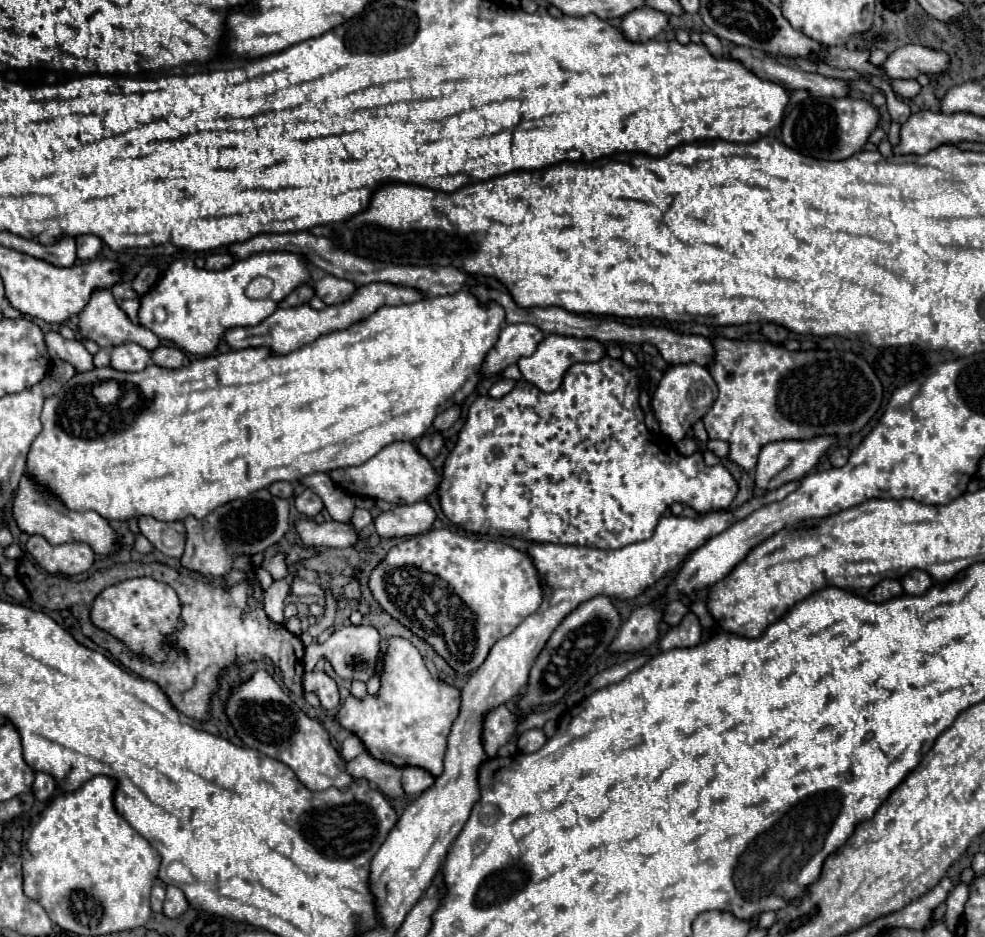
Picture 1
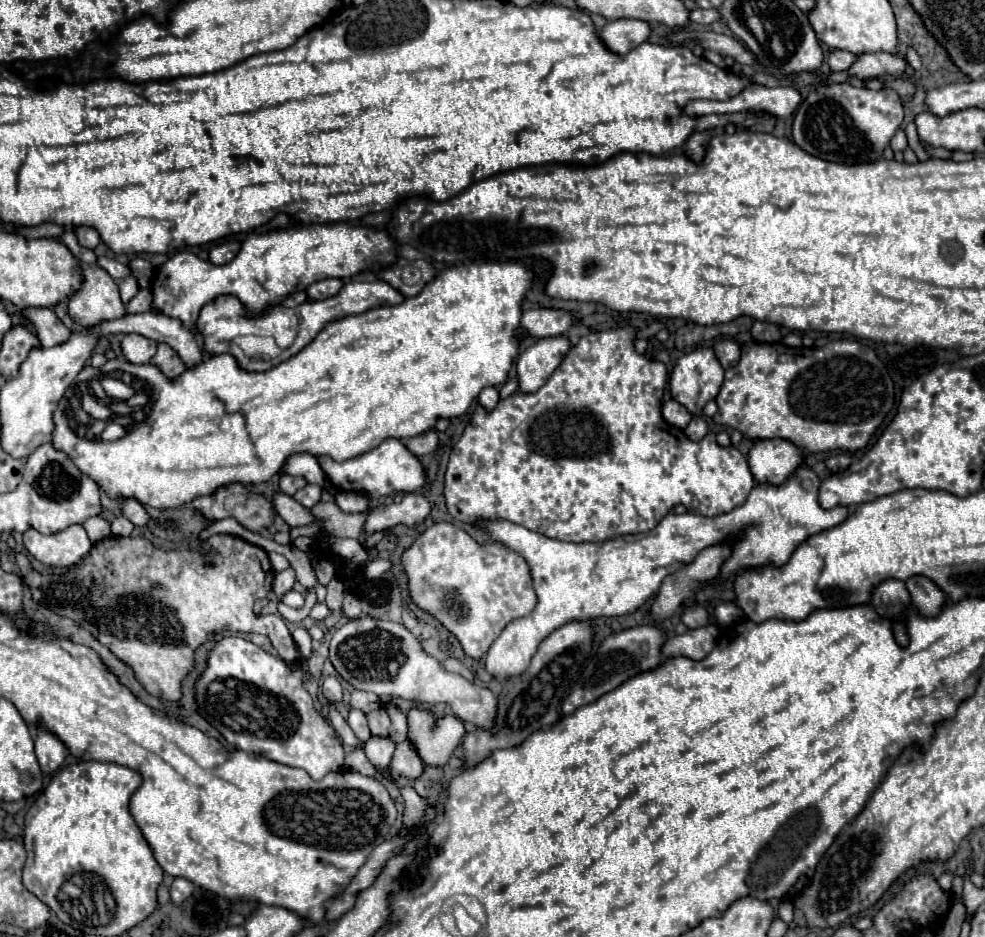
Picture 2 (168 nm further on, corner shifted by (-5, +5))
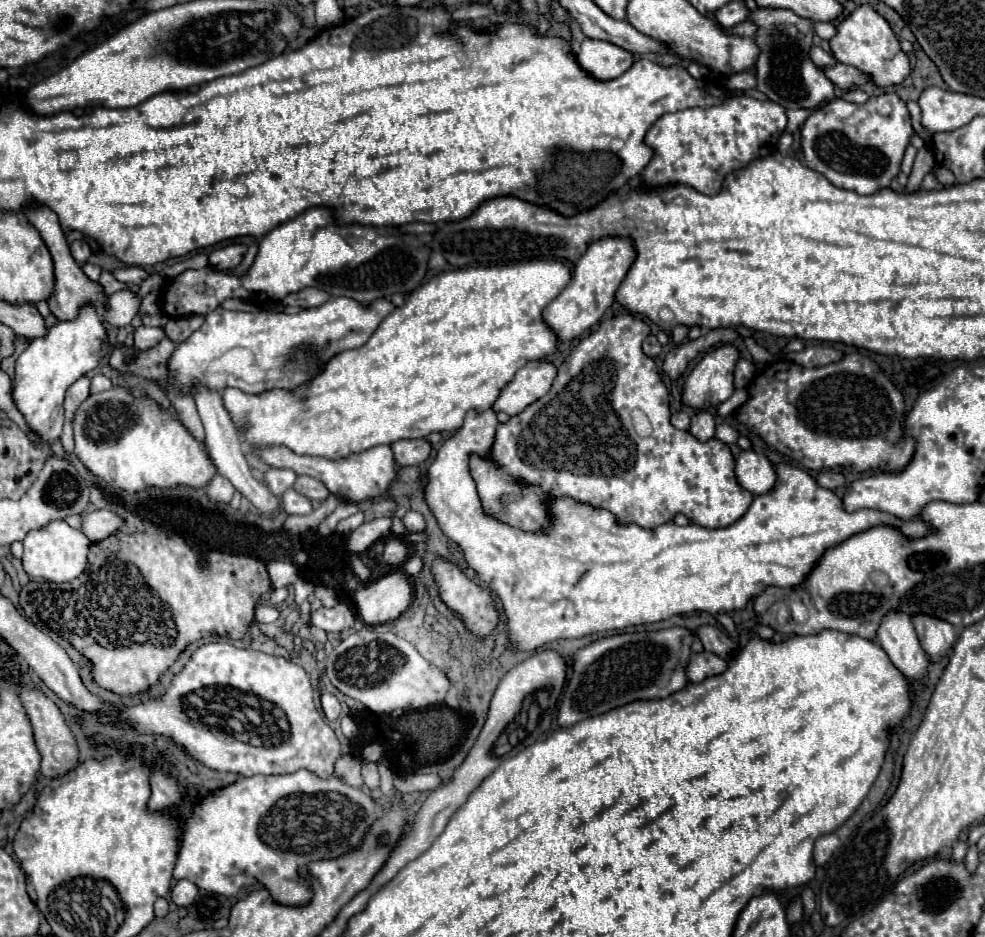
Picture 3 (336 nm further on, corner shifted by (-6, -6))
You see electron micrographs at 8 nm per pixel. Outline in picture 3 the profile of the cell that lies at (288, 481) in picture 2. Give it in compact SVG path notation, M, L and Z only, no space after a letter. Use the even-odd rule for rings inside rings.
M300 475L294 483L294 489L312 501L326 501L330 497L330 491L324 487L324 483L320 483L318 479L312 479L308 475Z

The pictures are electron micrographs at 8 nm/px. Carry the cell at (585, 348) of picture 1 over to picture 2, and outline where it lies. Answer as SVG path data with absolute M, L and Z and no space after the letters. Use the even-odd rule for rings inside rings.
M563 336L541 338L535 344L531 344L517 358L519 392L537 392L561 364L567 350L569 342Z

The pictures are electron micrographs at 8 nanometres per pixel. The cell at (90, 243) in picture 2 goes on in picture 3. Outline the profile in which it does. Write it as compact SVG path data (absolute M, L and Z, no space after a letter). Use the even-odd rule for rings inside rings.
M84 239L72 241L72 243L70 243L70 251L72 251L72 257L74 257L78 263L84 263L84 261L88 261L88 259L92 257L92 247L90 247Z

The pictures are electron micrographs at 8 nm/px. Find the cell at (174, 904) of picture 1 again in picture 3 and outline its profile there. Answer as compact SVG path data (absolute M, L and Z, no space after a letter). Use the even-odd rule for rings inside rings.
M182 879L182 881L178 881L178 883L174 885L174 889L172 889L170 897L172 897L172 901L174 901L176 905L186 907L186 905L190 905L190 903L194 901L196 893L198 893L198 887L196 887L194 883L190 883L190 881Z

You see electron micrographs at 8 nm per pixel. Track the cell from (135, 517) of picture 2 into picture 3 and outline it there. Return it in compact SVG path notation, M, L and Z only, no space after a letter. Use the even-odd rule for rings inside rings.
M98 509L98 511L88 511L82 517L82 531L86 533L86 537L92 543L98 543L102 539L106 539L108 535L120 531L124 527L124 519L110 511L110 509Z

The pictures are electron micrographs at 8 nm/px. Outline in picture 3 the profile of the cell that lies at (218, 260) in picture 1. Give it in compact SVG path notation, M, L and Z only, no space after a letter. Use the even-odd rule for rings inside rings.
M226 245L210 253L210 267L216 271L234 271L244 259L244 245Z

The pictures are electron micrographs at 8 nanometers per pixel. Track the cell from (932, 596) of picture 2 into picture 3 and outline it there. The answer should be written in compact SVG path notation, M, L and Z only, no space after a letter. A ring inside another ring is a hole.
M918 613L918 615L912 615L912 623L916 627L920 645L924 647L924 651L930 653L932 661L940 661L956 641L954 627L944 619Z

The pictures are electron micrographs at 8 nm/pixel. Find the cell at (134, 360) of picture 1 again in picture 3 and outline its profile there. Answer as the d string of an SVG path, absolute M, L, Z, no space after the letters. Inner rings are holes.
M140 325L134 331L134 347L138 351L148 351L148 349L156 347L162 339L164 339L164 331L160 327L144 327L144 325Z

